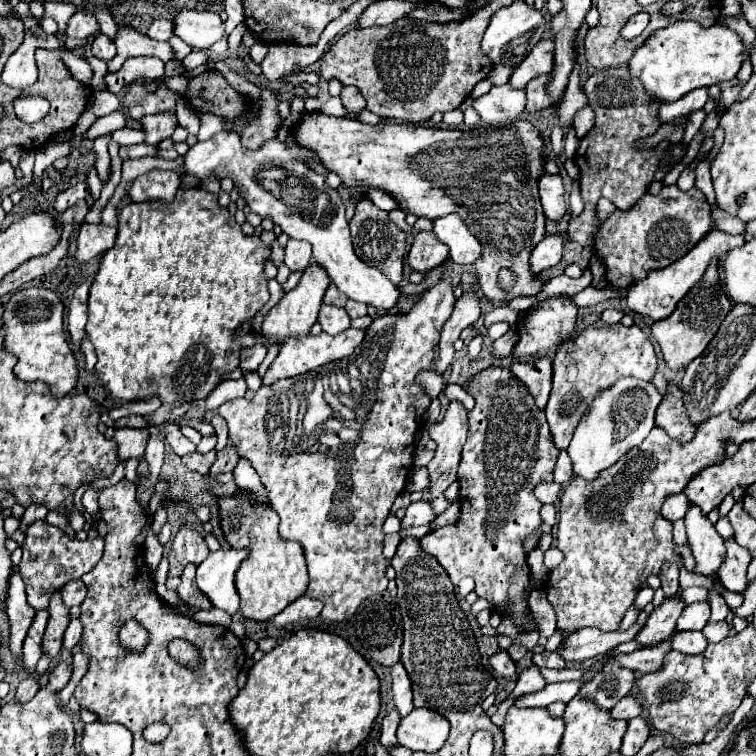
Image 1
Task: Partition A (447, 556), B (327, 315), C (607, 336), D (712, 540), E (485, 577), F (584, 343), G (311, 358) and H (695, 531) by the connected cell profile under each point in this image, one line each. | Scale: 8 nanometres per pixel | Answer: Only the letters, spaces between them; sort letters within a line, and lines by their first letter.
A E
B
C F
D H
G

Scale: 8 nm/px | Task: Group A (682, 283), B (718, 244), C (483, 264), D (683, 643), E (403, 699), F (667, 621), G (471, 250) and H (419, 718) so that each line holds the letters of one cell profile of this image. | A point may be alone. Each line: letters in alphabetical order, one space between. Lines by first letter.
A B
C
D
E
F
G
H

